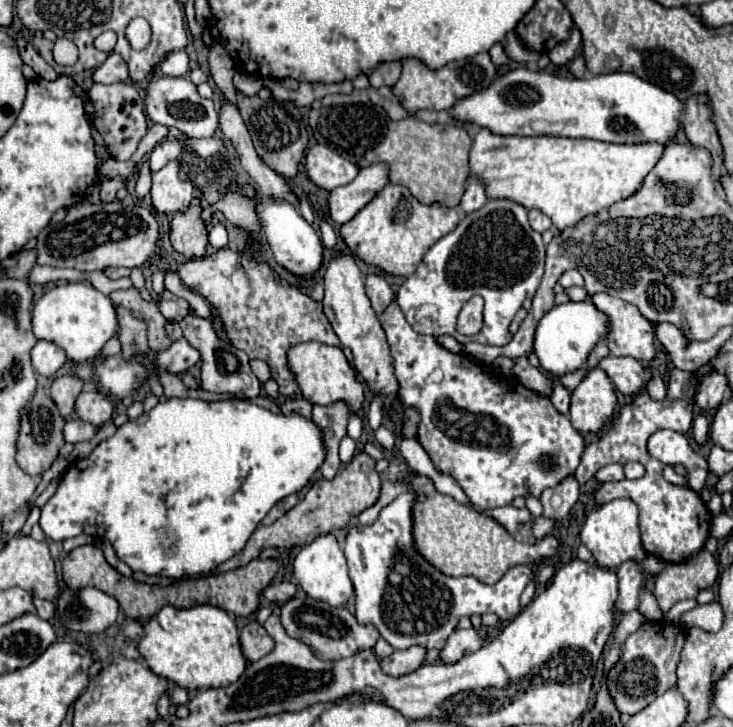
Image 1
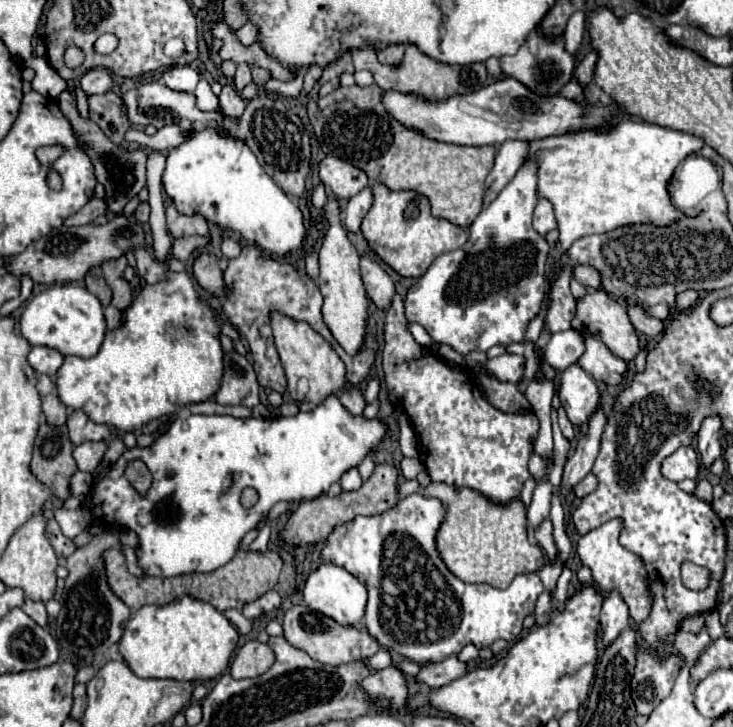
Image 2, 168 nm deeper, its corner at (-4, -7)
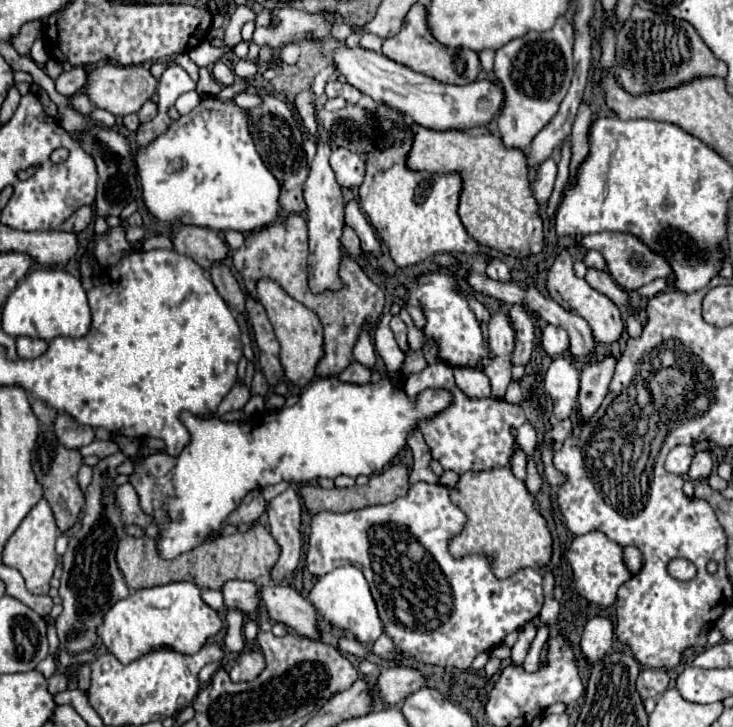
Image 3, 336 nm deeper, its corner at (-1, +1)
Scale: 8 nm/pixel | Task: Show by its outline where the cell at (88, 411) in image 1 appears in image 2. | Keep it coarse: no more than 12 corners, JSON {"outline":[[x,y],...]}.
{"outline":[[82,410],[66,424],[72,444],[110,438],[106,424],[96,424]]}

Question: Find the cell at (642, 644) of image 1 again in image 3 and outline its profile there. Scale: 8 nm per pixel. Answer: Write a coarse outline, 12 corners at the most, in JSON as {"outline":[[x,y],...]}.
{"outline":[[645,668],[637,678],[643,700],[667,690],[665,670]]}

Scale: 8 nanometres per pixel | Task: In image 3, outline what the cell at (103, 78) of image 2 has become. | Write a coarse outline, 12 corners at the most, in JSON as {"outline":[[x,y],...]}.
{"outline":[[81,66],[55,78],[63,96],[73,96],[83,88],[87,72]]}

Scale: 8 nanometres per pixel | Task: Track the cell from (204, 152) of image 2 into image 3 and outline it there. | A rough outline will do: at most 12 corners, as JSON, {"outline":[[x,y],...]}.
{"outline":[[203,98],[135,152],[151,216],[277,220],[249,112]]}

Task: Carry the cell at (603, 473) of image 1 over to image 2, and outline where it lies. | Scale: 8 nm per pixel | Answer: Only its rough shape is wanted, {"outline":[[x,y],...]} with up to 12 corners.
{"outline":[[588,474],[574,486],[578,498],[592,494],[598,488],[598,478]]}

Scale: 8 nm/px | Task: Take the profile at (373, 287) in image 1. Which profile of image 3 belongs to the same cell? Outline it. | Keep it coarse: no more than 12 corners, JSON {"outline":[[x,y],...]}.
{"outline":[[343,226],[341,244],[349,256],[361,254],[359,238],[351,226]]}

